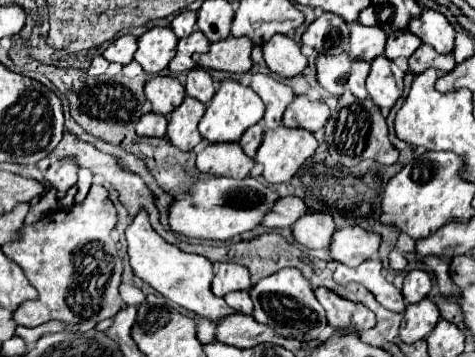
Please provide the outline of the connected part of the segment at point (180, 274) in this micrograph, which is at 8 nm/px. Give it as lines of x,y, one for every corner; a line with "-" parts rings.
139,211
139,215
133,219
133,223
125,231
127,247
129,247
129,261
137,277
147,281
155,291
159,291
169,301
181,305
183,309
201,315
213,323
219,323
221,319
233,315
235,311
221,299
211,293
211,279
213,279
213,263
201,255
183,253
175,245
169,245
157,235
145,215
145,211

